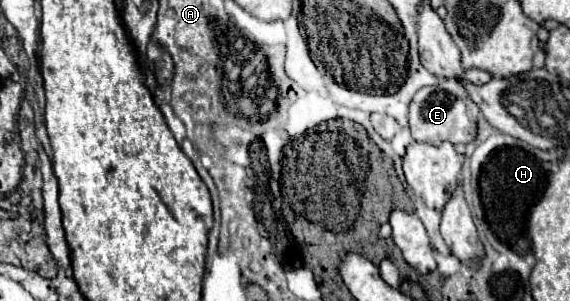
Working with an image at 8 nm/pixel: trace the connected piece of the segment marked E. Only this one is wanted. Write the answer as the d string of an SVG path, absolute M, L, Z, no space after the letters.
M441 79L431 87L423 87L415 93L409 105L409 127L413 139L431 145L439 145L441 141L451 141L453 145L471 143L477 135L477 117L479 107L471 99L465 99L465 89L457 79Z

